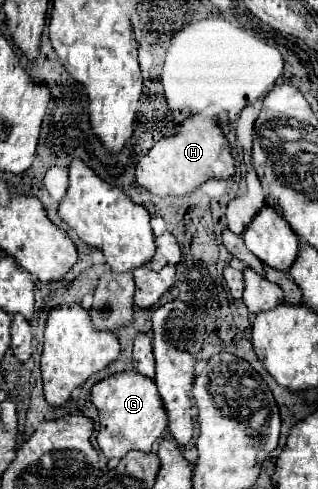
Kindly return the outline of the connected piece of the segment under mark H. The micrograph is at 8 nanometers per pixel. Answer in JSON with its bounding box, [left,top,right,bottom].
[135,115,235,197]

